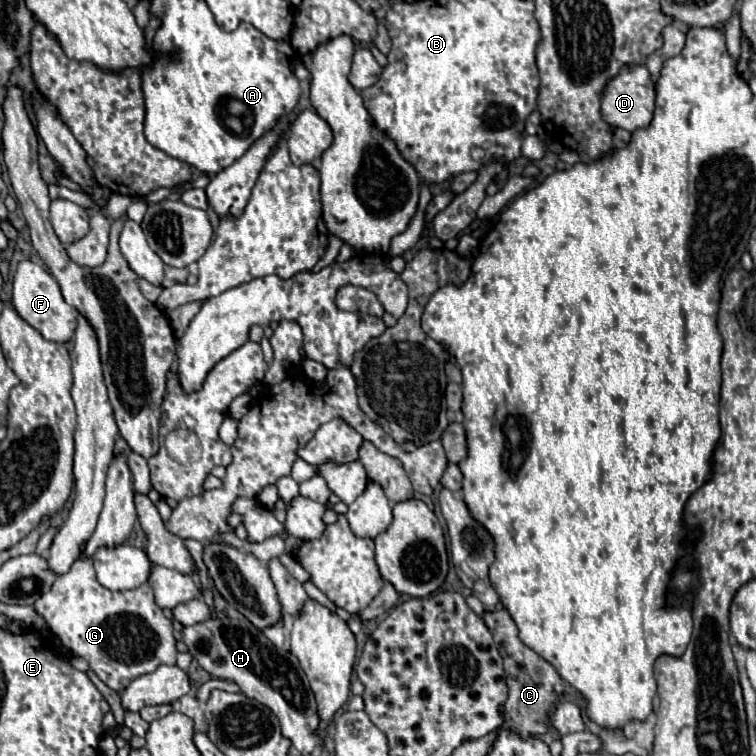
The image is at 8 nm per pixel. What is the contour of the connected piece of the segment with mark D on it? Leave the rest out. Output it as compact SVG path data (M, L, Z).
M628 64L624 66L604 88L602 92L602 118L604 122L616 126L616 128L624 128L628 132L634 132L636 128L646 128L652 120L652 112L654 112L654 82L648 74L648 70L640 64Z

